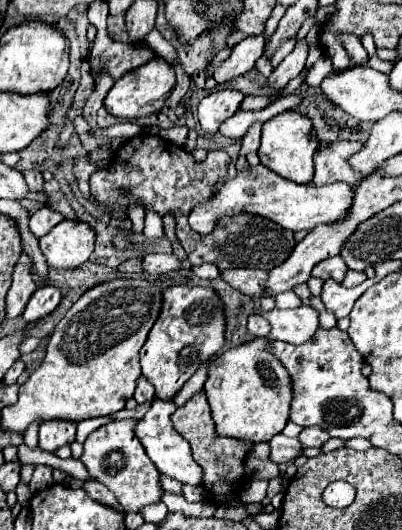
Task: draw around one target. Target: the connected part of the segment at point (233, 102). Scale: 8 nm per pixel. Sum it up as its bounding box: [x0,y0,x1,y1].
[198,88,244,134]

